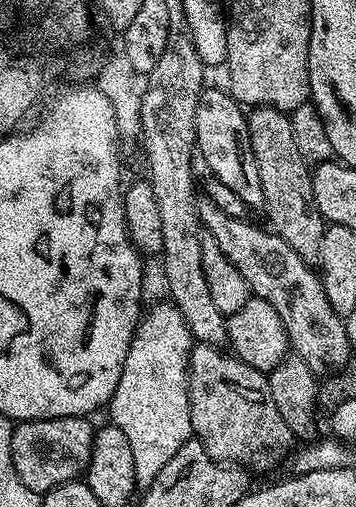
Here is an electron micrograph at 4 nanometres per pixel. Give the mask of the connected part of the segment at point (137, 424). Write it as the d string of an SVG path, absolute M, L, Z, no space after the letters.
M164 300L160 306L144 313L131 341L127 359L109 403L115 409L113 425L121 428L133 451L135 480L146 488L173 460L181 444L192 441L191 405L187 391L187 365L191 359L193 339L181 312Z

